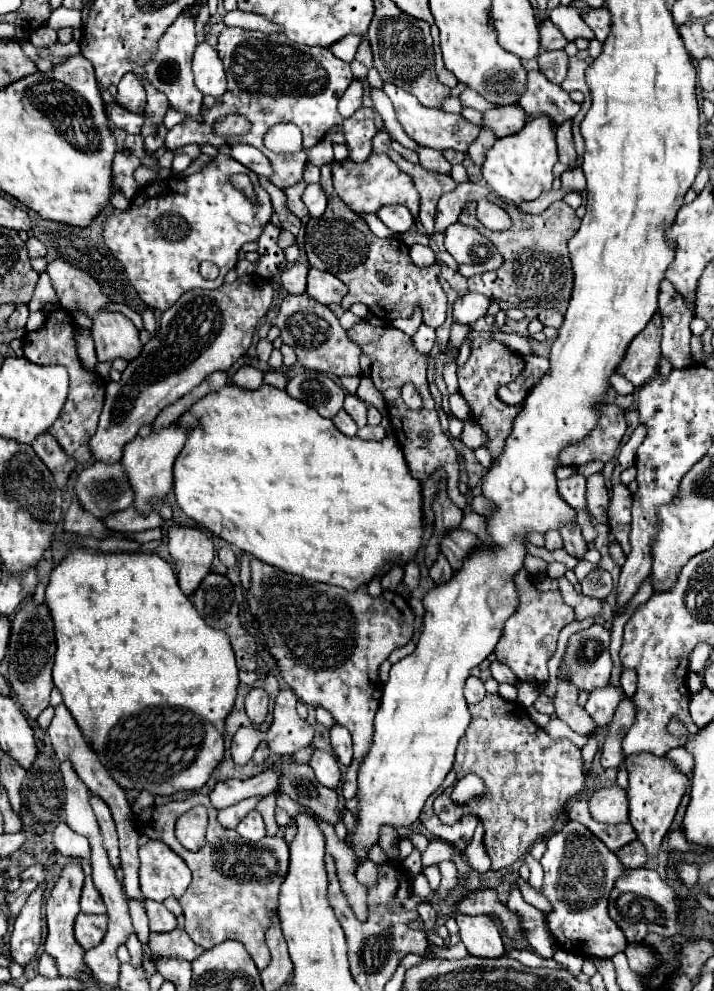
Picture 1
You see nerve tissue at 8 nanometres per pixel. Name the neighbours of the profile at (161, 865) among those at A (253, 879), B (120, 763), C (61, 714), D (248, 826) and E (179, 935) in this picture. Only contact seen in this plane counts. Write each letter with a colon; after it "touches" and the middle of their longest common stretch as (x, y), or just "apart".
A: touches (182, 860)
B: apart
C: touches (138, 875)
D: apart
E: apart

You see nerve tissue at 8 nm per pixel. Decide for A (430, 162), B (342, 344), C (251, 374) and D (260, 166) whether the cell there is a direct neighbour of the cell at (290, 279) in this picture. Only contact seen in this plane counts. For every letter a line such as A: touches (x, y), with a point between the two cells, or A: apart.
A: apart
B: touches (296, 294)
C: apart
D: apart

